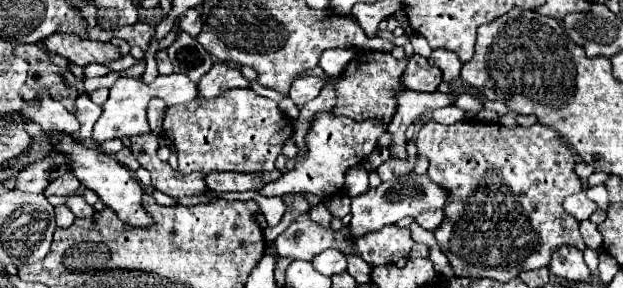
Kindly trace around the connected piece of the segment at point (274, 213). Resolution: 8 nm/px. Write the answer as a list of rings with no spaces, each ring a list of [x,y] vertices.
[[[206,190],[204,194],[207,194],[216,199],[226,199],[229,201],[247,201],[250,199],[255,200],[257,204],[259,204],[260,210],[264,214],[265,220],[269,227],[278,225],[286,211],[286,207],[280,197],[261,196],[261,194],[256,191],[247,191],[244,193],[216,193],[210,190]]]

